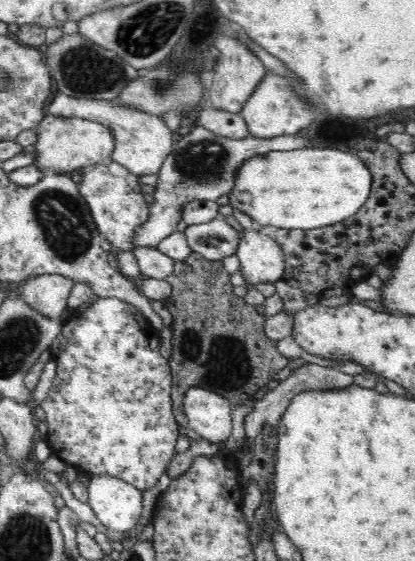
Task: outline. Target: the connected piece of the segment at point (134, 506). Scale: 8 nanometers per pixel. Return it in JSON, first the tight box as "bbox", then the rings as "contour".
{"bbox":[86,474,143,537],"contour":[[[91,474],[89,479],[86,495],[97,519],[116,537],[133,531],[143,515],[142,491],[119,477]]]}

